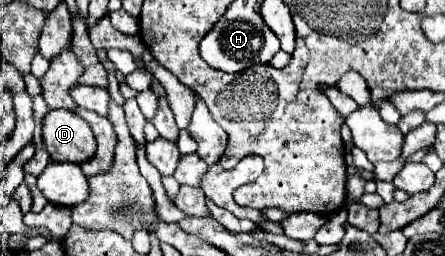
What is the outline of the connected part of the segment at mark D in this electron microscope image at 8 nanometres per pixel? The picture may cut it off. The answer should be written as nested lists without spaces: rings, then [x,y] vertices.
[[[50,110],[44,118],[44,146],[54,162],[84,164],[96,154],[96,138],[90,126],[68,110]]]

